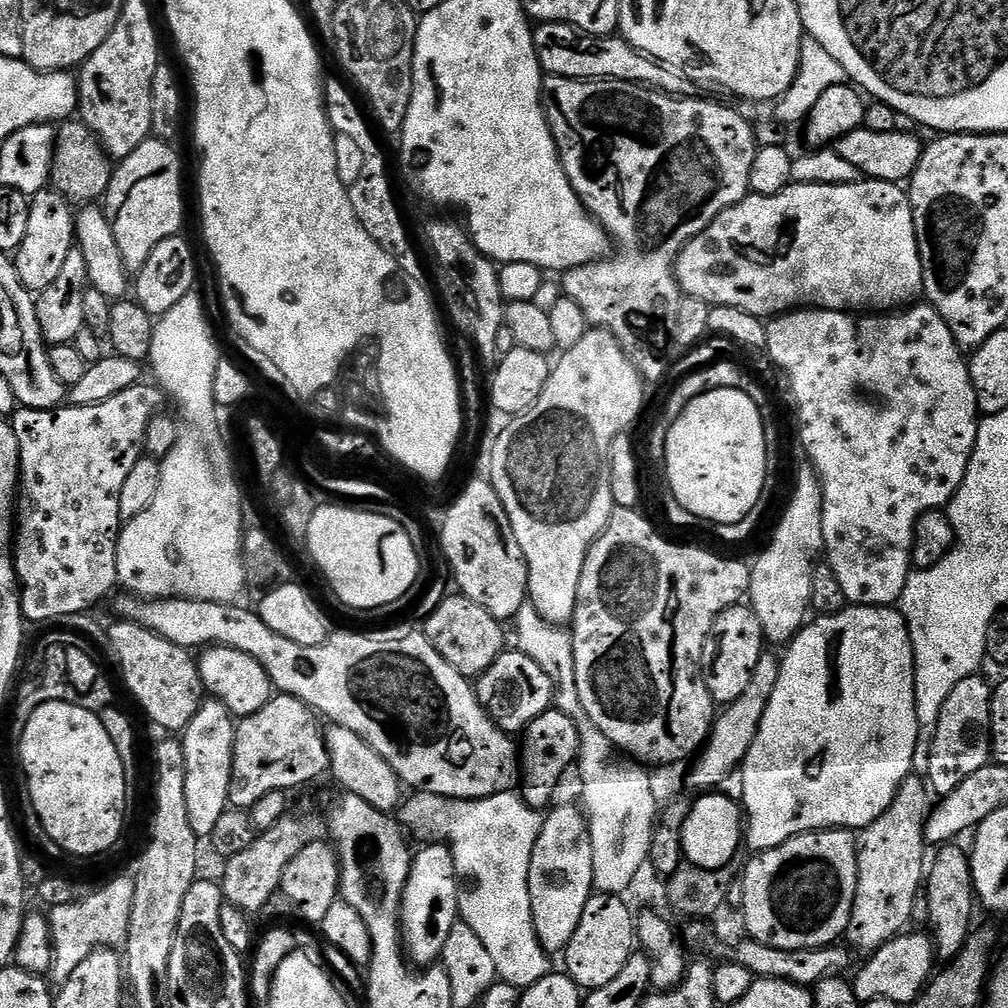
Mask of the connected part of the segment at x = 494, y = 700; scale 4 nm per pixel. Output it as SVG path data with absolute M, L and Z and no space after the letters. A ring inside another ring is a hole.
M505 650L499 658L478 677L474 684L480 705L488 711L488 717L509 734L523 733L538 714L552 707L552 683L546 670L534 662L534 658L519 650Z

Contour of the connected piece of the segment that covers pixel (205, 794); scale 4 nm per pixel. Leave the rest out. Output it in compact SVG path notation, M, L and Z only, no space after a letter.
M215 698L205 699L198 714L190 718L182 733L184 757L186 758L186 810L190 814L190 830L194 830L197 838L211 837L214 825L224 812L229 811L228 795L232 781L232 767L234 766L234 746L236 745L237 721L224 703Z

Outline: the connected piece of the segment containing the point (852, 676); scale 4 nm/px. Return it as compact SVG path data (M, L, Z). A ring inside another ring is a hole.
M849 606L837 616L816 616L797 632L792 643L787 645L785 656L780 660L778 686L770 694L766 714L758 726L758 734L746 754L740 784L744 787L742 808L746 813L746 844L753 853L765 852L785 844L790 838L801 836L804 832L821 830L863 830L870 826L894 802L902 782L913 775L914 750L918 746L918 718L921 713L916 709L916 659L914 658L913 639L908 631L904 616L895 607L865 608Z

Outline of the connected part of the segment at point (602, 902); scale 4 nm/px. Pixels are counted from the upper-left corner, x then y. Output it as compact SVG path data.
M593 894L586 902L578 930L574 930L574 938L570 938L562 953L564 964L568 967L565 968L566 974L577 988L591 990L607 986L631 958L636 938L634 912L628 909L624 899L620 894Z

